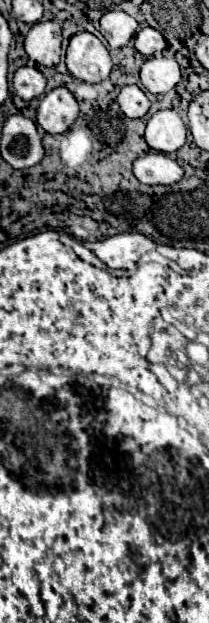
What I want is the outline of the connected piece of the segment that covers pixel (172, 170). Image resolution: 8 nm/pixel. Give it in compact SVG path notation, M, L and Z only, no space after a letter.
M150 152L136 158L132 164L132 172L142 184L148 184L148 186L174 184L184 176L182 166L174 158L162 152Z

